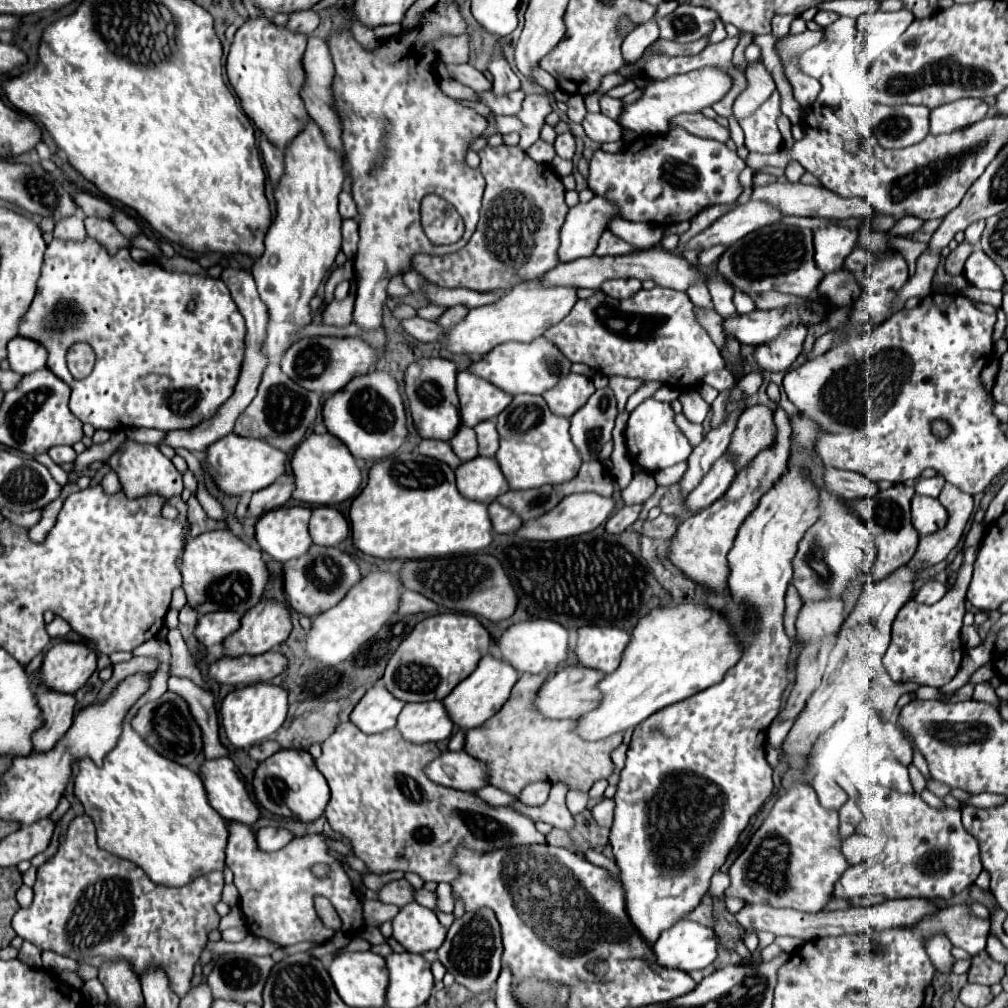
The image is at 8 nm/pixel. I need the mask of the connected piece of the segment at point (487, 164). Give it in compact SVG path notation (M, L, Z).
M486 145L478 155L486 191L480 223L472 239L466 247L450 255L416 253L412 269L426 281L442 287L466 287L474 291L516 287L544 275L560 263L556 255L560 245L558 233L568 213L564 185L550 165L532 161L518 147Z

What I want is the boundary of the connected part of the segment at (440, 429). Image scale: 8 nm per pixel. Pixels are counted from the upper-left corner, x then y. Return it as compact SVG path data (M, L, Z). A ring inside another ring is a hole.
M420 359L406 369L406 395L414 427L424 439L450 441L460 427L460 401L456 395L456 365L448 359Z

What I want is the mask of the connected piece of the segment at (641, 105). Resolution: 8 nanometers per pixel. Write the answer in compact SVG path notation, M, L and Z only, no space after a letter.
M704 67L698 71L690 71L686 75L674 75L664 81L654 81L644 87L642 97L636 103L624 105L618 123L624 129L636 131L638 135L664 135L668 131L668 121L674 115L696 113L704 107L710 107L716 101L720 101L728 93L728 89L730 89L730 77L716 67Z

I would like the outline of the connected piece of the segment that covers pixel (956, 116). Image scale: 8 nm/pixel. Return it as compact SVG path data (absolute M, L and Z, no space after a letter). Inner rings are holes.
M958 99L930 111L930 135L952 133L988 115L988 105L982 99Z

